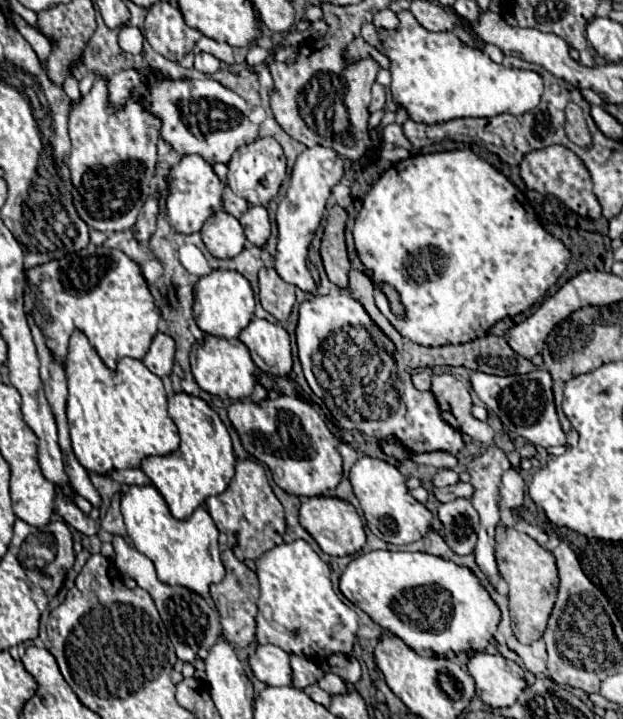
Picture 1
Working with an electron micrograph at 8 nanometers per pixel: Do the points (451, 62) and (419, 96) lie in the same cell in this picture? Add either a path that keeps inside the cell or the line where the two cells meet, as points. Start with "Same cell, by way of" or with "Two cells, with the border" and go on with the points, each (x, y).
Same cell, by way of (440, 81)

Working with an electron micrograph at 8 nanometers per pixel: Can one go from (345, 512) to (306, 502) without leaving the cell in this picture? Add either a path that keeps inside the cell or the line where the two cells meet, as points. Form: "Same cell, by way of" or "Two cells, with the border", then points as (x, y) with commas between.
Same cell, by way of (327, 502)

